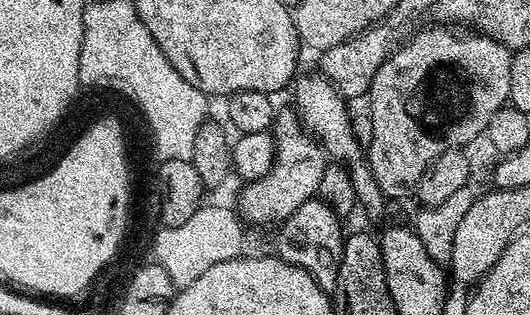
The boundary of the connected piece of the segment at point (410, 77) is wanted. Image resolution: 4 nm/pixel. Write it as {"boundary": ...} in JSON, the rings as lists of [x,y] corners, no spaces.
{"boundary":[[[430,25],[424,31],[419,31],[404,47],[396,46],[388,55],[387,59],[377,69],[377,77],[373,77],[369,100],[371,99],[371,144],[366,144],[366,157],[371,165],[373,177],[376,178],[377,185],[383,190],[388,200],[403,199],[407,194],[414,192],[418,188],[421,177],[426,173],[427,168],[440,155],[448,149],[459,149],[464,145],[462,143],[471,143],[475,138],[482,136],[486,132],[489,121],[493,121],[493,113],[497,113],[503,107],[508,106],[511,94],[509,93],[509,73],[511,72],[511,48],[503,43],[491,39],[482,33],[468,33],[466,30],[456,30],[451,25]]]}

